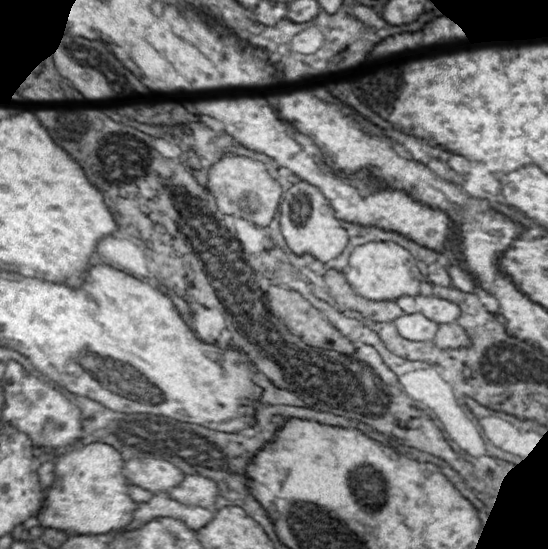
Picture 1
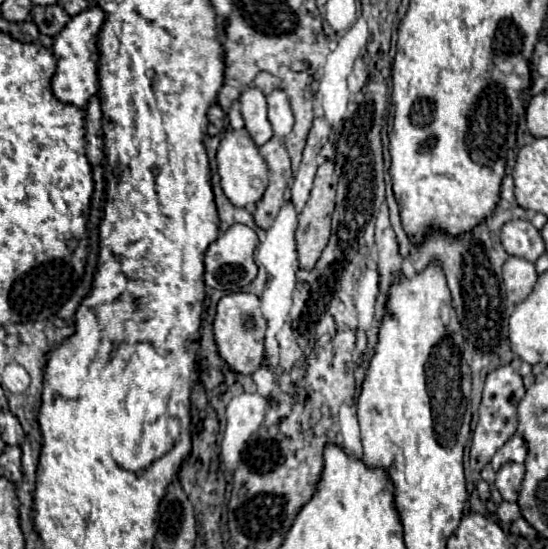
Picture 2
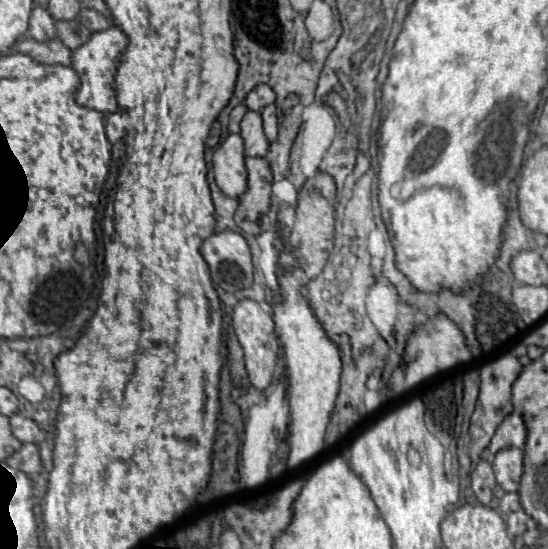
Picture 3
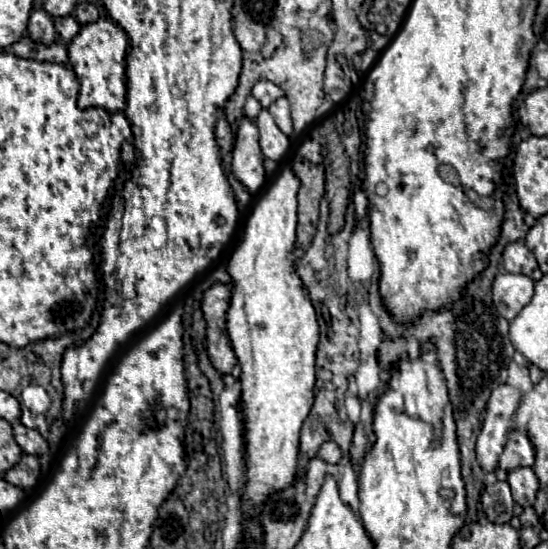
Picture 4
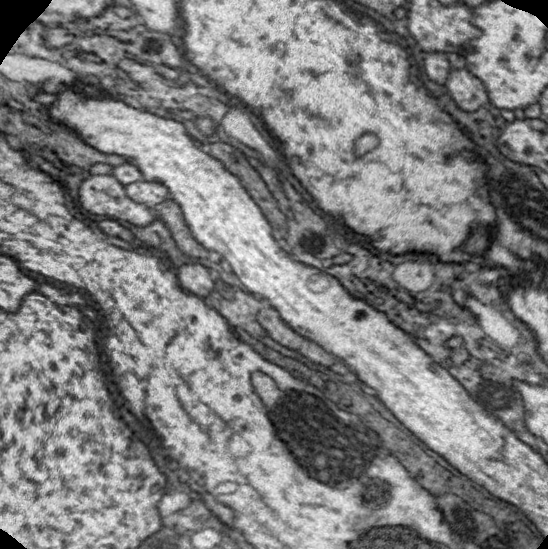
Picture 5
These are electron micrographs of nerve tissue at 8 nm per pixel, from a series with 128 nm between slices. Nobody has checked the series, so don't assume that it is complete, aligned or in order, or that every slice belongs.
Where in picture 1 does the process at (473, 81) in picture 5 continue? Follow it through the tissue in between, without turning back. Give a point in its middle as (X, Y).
(156, 475)

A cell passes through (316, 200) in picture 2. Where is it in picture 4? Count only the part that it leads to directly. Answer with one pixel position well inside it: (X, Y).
(307, 164)

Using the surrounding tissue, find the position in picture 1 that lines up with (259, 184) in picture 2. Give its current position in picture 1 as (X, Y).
(366, 285)

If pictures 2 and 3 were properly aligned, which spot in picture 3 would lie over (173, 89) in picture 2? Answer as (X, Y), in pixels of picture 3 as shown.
(186, 105)

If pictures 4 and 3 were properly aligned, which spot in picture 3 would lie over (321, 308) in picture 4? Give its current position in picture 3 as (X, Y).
(344, 321)

